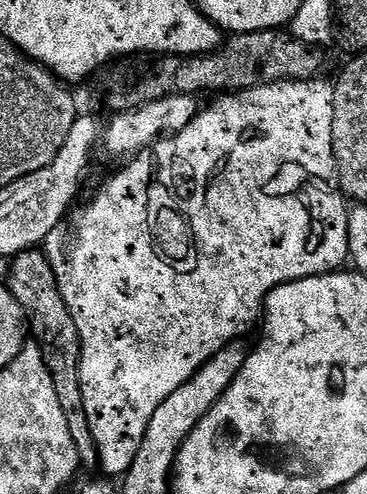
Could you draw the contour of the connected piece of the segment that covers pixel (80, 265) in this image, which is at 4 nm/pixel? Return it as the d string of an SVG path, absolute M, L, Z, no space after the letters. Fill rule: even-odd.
M320 77L315 79L285 79L278 83L271 83L265 87L251 87L248 91L232 93L228 96L217 98L220 100L218 100L213 107L206 108L205 106L203 109L200 109L196 116L193 117L193 120L180 132L173 134L171 137L161 138L151 146L150 150L141 151L129 162L133 162L129 167L122 168L113 179L105 181L104 188L93 197L92 204L77 217L76 228L73 229L72 236L68 239L68 248L64 251L64 259L56 251L49 250L47 252L48 259L52 263L52 268L56 274L58 289L66 301L66 309L70 309L70 313L74 317L74 325L78 325L78 333L80 334L82 401L86 405L86 418L90 421L90 433L94 433L94 441L96 442L98 457L100 458L99 470L101 472L105 471L106 474L117 475L117 477L123 477L128 474L130 465L134 465L134 457L138 457L138 445L142 445L142 437L146 437L146 429L150 425L150 417L154 417L154 412L158 410L158 405L162 405L162 401L166 401L166 397L170 397L170 393L174 393L174 389L186 385L186 381L190 381L190 377L194 377L194 373L198 373L200 366L206 361L210 361L210 357L214 357L214 353L218 353L218 349L222 349L228 343L243 340L245 338L244 334L246 334L255 323L257 326L257 324L261 322L264 300L268 298L268 294L271 293L273 289L283 283L296 283L299 279L305 279L306 277L331 275L332 272L341 270L341 268L349 262L348 219L350 207L346 202L344 192L340 189L340 178L336 172L336 158L334 157L334 145L332 144L334 87L331 82L323 83L322 80L323 78Z

